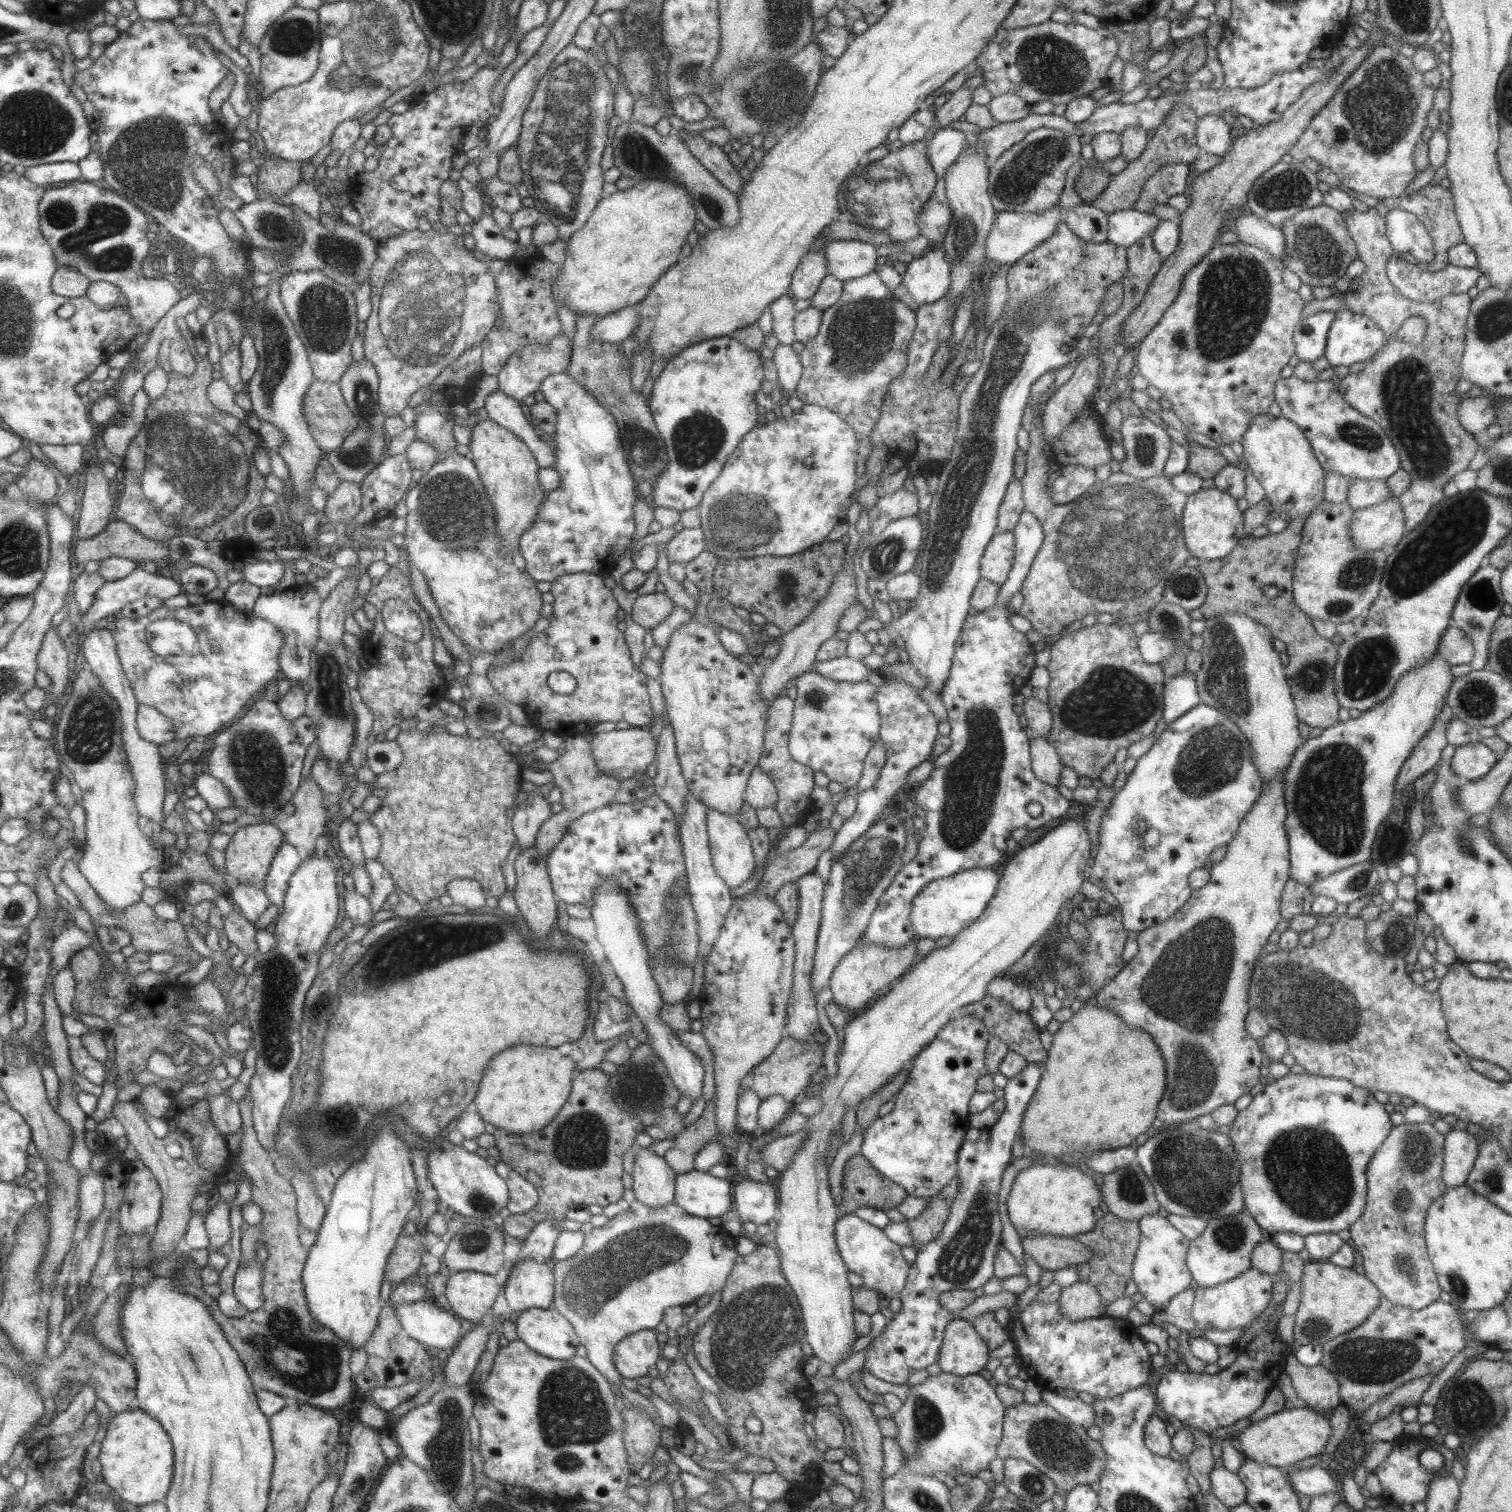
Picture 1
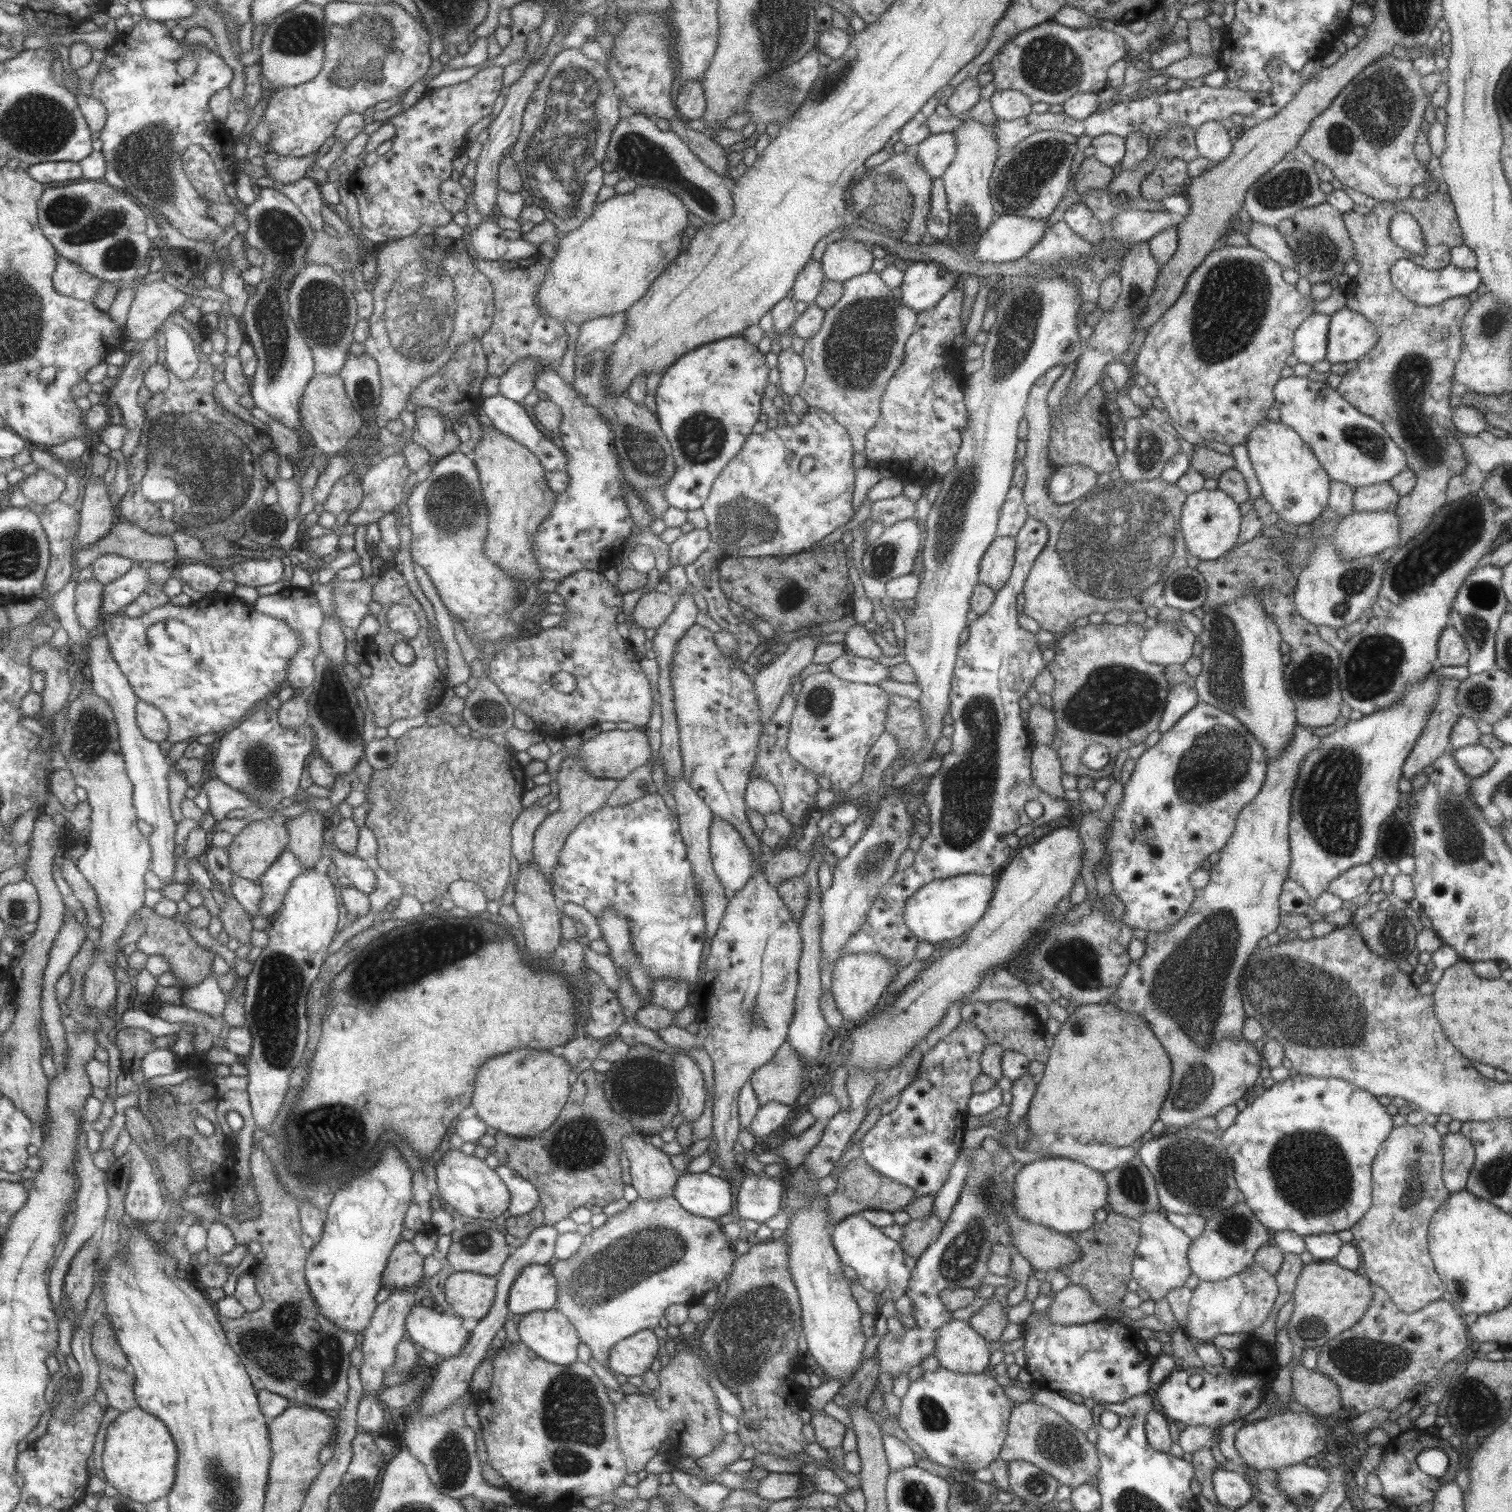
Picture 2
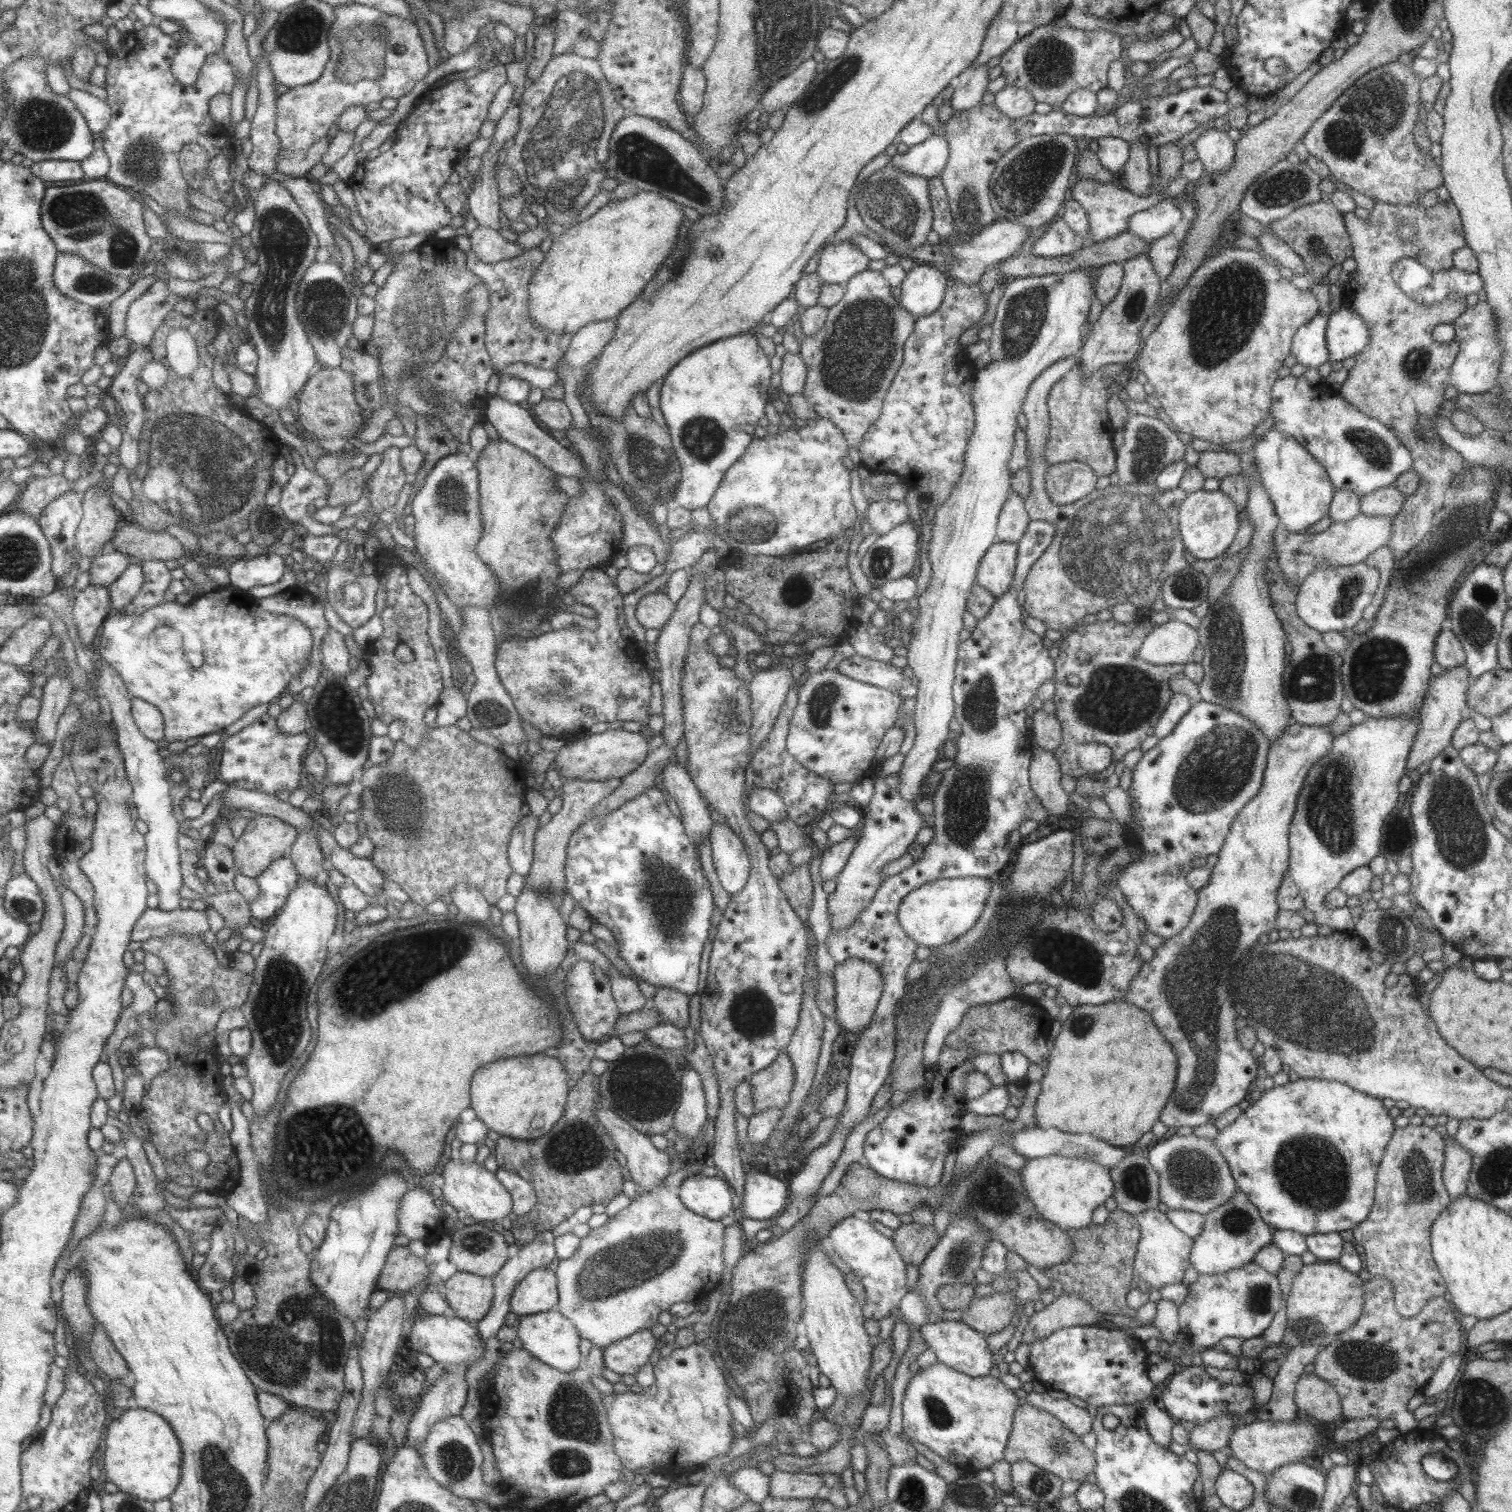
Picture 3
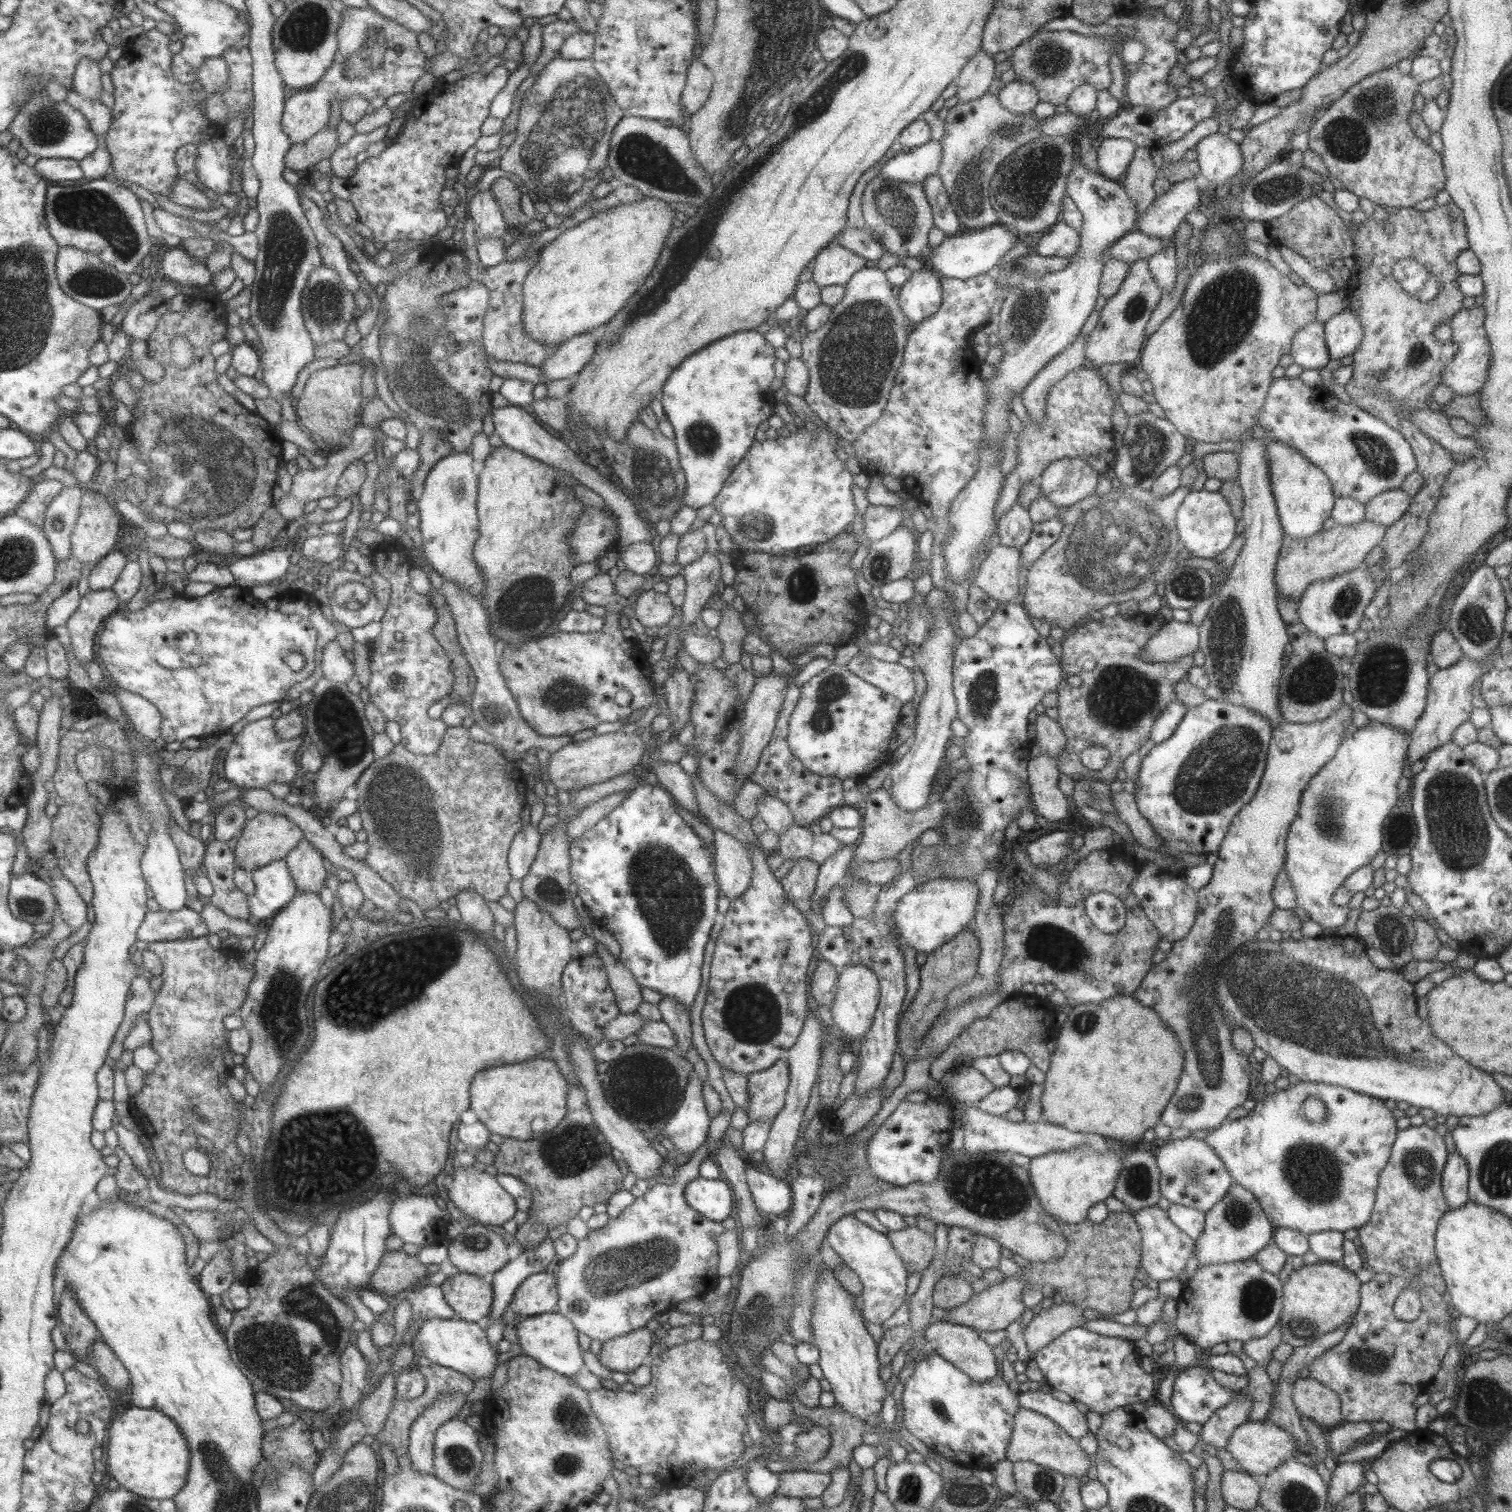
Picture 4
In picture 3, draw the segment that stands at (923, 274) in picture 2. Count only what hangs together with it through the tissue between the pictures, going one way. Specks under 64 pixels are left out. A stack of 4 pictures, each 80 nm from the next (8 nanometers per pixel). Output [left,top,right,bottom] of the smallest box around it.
[898,262,951,318]

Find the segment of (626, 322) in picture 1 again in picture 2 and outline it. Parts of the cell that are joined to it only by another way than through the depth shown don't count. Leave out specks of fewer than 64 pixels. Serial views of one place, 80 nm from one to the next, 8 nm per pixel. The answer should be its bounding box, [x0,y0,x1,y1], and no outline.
[575,311,626,356]

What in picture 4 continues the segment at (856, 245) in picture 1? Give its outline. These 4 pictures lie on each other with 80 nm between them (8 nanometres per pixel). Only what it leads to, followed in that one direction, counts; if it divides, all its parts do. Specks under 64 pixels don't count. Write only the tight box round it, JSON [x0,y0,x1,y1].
[811,244,865,288]

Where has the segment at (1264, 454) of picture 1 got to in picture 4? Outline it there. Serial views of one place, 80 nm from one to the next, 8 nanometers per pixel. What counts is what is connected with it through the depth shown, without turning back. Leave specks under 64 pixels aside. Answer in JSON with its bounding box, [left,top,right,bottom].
[1265,440,1335,539]

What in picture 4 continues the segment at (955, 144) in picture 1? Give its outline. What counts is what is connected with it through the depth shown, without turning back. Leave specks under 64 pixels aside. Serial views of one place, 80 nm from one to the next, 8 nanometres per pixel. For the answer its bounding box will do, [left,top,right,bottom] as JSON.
[877,139,941,183]

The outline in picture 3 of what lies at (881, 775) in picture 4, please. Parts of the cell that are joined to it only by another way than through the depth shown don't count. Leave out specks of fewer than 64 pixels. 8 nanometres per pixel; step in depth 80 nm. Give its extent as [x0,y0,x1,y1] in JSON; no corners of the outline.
[896,179,1160,803]

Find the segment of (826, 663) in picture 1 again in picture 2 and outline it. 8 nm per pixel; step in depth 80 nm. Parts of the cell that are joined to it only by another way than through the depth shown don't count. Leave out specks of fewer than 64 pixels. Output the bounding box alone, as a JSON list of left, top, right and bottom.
[828,652,888,684]

